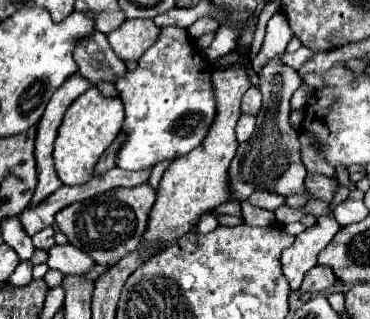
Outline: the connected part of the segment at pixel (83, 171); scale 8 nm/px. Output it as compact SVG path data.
M96 86L78 96L64 114L54 142L54 168L62 184L84 184L92 178L100 154L114 142L124 122L124 106L118 96L102 96Z

